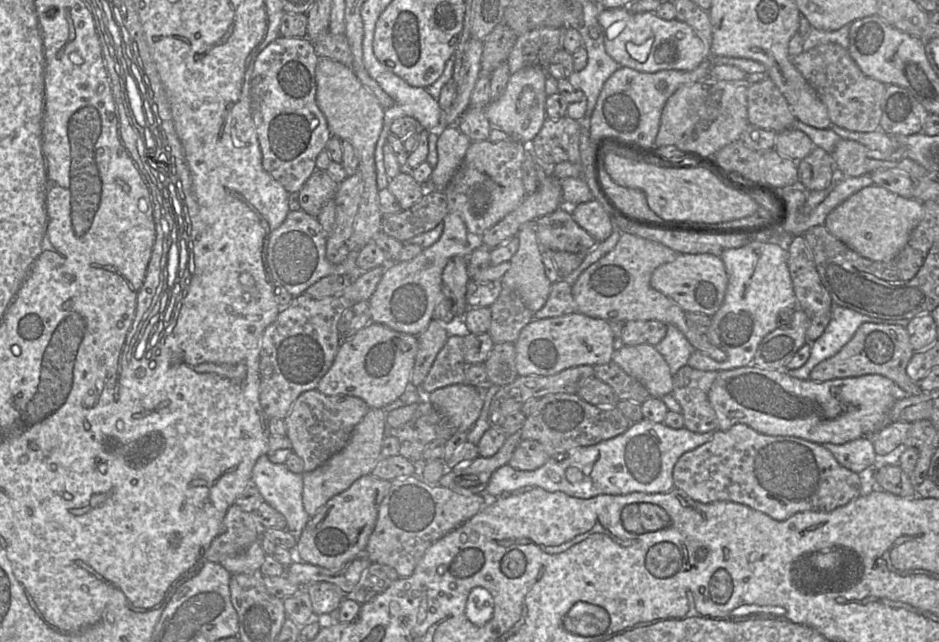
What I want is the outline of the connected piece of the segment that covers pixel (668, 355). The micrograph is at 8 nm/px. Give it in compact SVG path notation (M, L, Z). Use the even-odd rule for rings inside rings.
M667 325L666 336L654 347L666 360L670 371L675 375L679 369L688 365L688 359L695 348L674 325Z

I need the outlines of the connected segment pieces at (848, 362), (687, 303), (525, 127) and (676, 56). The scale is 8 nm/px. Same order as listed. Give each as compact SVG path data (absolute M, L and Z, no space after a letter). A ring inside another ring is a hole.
M863 323L837 354L812 369L810 379L824 382L838 378L878 374L892 380L901 391L901 396L919 395L923 392L922 389L906 372L914 352L906 327L897 324Z
M680 253L672 262L657 267L650 279L651 286L671 298L687 313L713 316L723 303L728 285L728 274L719 255L711 253Z
M528 66L511 74L501 97L484 108L491 126L507 133L511 137L510 140L530 144L547 118L545 104L548 95L545 82L548 76L546 69L536 66Z
M628 7L601 8L598 23L604 34L607 54L621 67L646 73L661 70L691 71L710 56L705 43L689 25L676 18L663 20L656 12L634 13Z

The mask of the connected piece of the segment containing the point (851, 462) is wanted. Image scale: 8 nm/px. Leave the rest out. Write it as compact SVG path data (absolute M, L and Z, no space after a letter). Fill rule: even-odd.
M864 436L844 444L822 444L845 468L866 475L875 469L880 458L876 454L871 436Z

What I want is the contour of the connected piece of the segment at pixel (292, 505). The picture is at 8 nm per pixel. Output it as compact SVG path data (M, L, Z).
M267 455L260 456L252 470L251 485L285 517L286 529L297 540L310 519L302 501L303 483L303 474L292 473L285 464L272 463Z

